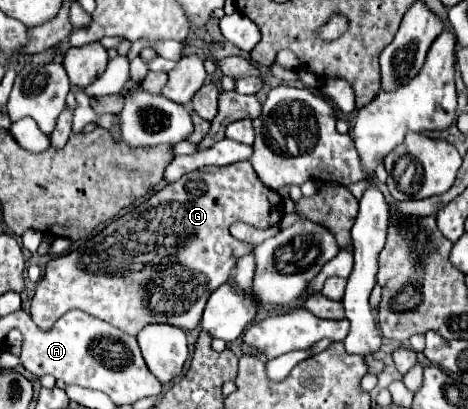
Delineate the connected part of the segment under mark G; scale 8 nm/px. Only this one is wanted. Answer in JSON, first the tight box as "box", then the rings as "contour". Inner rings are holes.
{"box":[30,162,282,336],"contour":[[[234,162],[224,168],[208,166],[202,170],[194,170],[184,174],[168,188],[158,190],[150,200],[136,206],[126,216],[110,222],[102,232],[80,244],[68,254],[56,256],[46,264],[44,278],[36,286],[36,294],[32,298],[30,316],[42,328],[48,330],[66,310],[82,308],[84,312],[114,324],[116,328],[136,336],[146,324],[172,324],[182,330],[194,330],[200,324],[204,304],[208,296],[228,282],[232,268],[236,266],[238,258],[244,254],[252,254],[254,248],[246,246],[240,240],[234,240],[228,232],[232,222],[249,222],[256,228],[267,228],[269,222],[282,220],[282,198],[266,188],[250,162]],[[124,258],[160,258],[156,264],[146,264],[142,270],[124,270]],[[152,294],[162,294],[162,312],[152,312],[148,308]]]}

